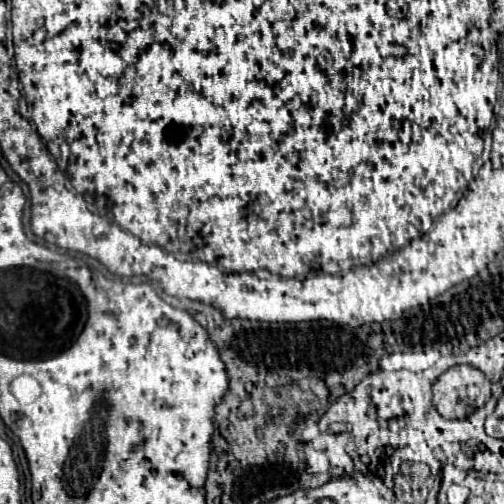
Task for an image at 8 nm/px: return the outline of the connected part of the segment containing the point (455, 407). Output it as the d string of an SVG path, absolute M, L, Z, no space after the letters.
M457 364L449 368L433 384L433 404L443 418L457 418L459 412L471 414L473 410L481 408L489 398L491 398L489 378L479 368L473 368L469 364Z

